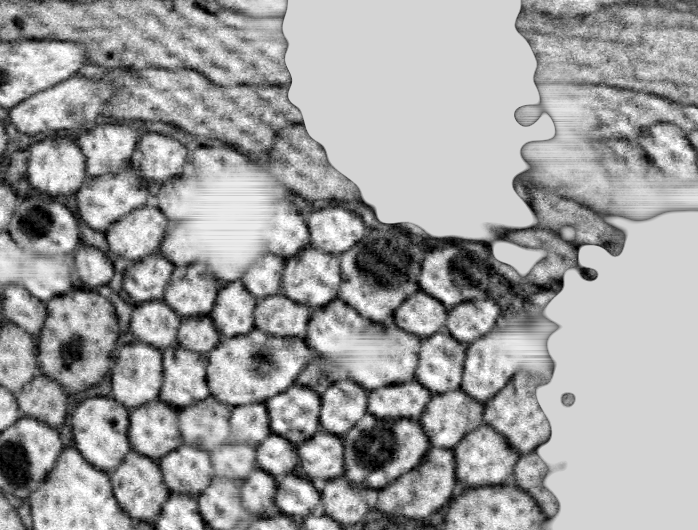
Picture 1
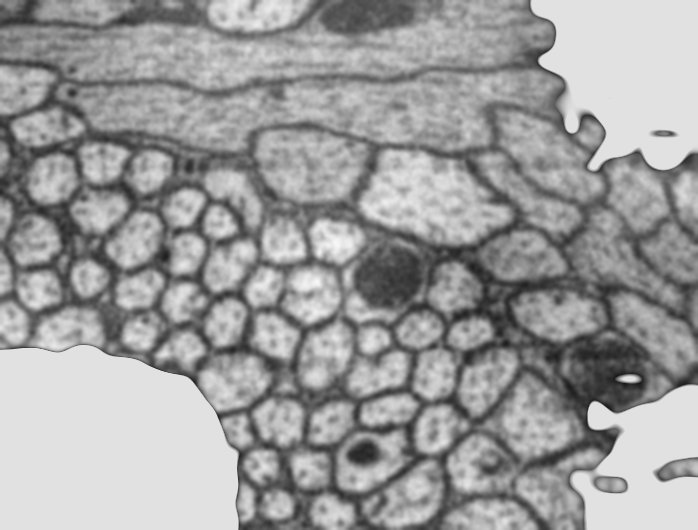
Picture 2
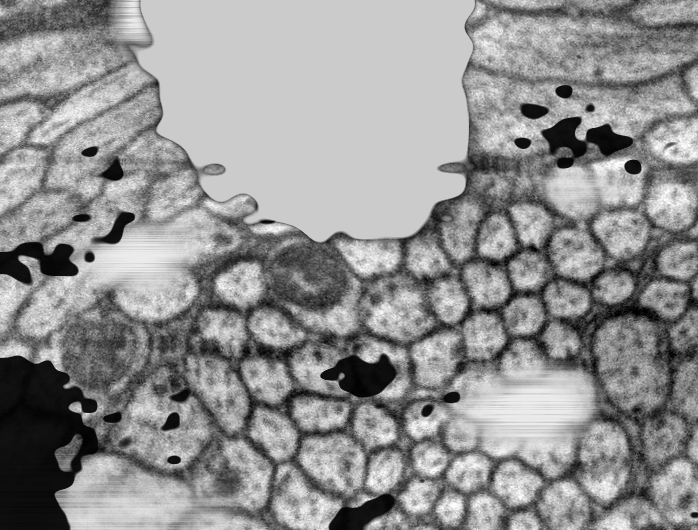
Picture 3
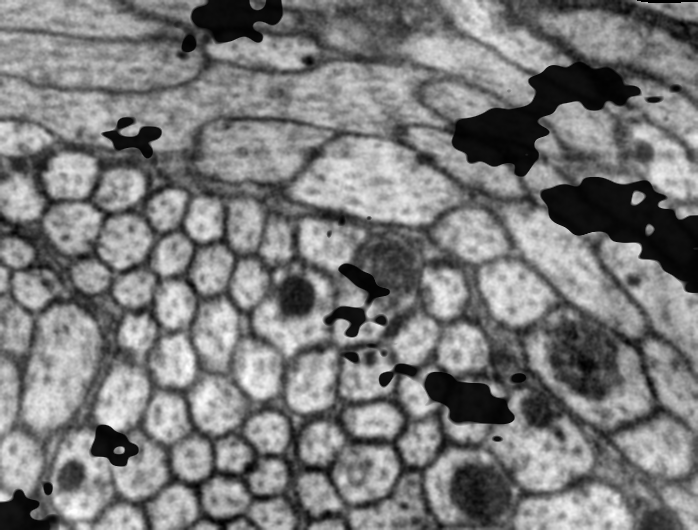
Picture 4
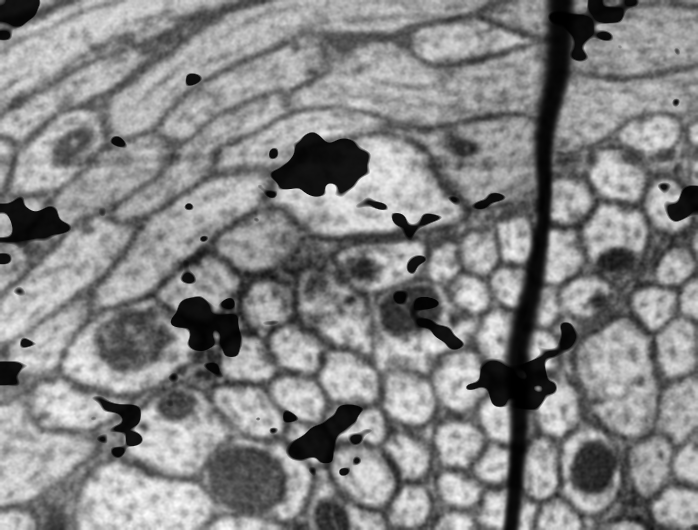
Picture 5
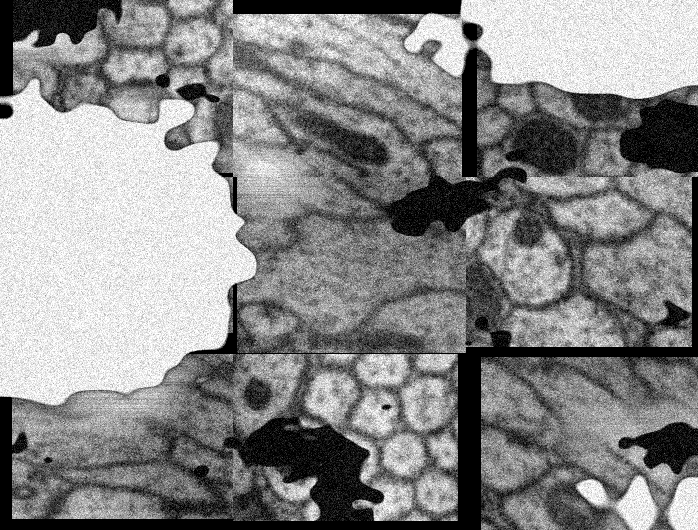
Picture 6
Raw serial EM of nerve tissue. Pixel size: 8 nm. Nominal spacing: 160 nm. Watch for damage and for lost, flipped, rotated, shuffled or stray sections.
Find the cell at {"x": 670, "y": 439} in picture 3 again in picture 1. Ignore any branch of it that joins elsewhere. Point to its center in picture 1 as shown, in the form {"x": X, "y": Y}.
{"x": 42, "y": 399}

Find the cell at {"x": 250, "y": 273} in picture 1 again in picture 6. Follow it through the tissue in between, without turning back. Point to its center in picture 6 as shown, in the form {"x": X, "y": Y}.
{"x": 491, "y": 125}

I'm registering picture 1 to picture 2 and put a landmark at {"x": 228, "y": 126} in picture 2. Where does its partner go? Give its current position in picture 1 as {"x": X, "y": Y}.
{"x": 228, "y": 122}

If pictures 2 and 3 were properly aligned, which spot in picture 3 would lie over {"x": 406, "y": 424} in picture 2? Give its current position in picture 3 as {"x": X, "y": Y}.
{"x": 294, "y": 424}

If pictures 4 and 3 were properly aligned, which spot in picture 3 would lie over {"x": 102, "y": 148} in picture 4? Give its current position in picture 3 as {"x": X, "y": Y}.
{"x": 597, "y": 159}

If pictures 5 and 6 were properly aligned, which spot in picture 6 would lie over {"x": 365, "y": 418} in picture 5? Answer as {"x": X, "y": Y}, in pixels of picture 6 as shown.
{"x": 132, "y": 54}

